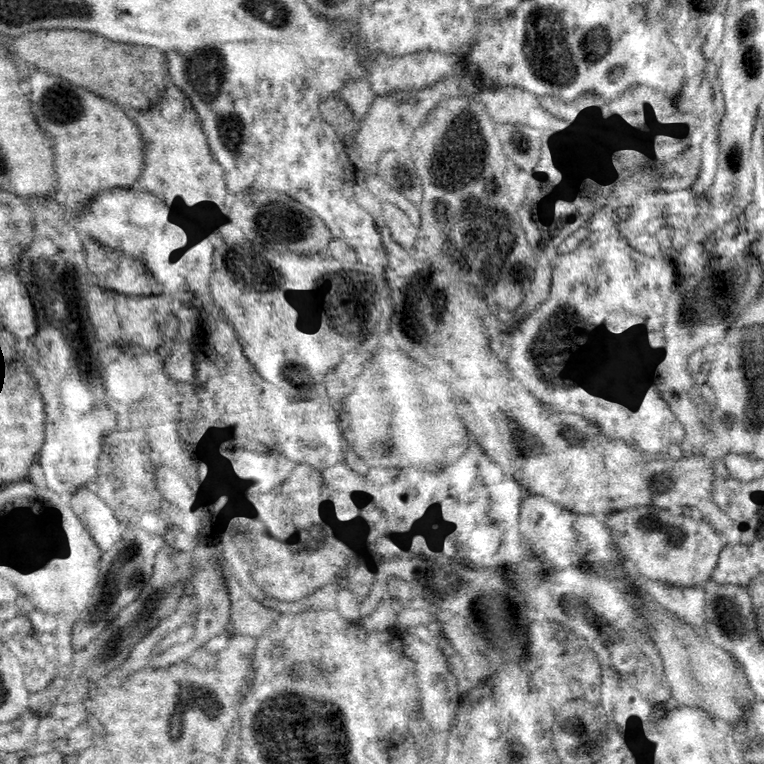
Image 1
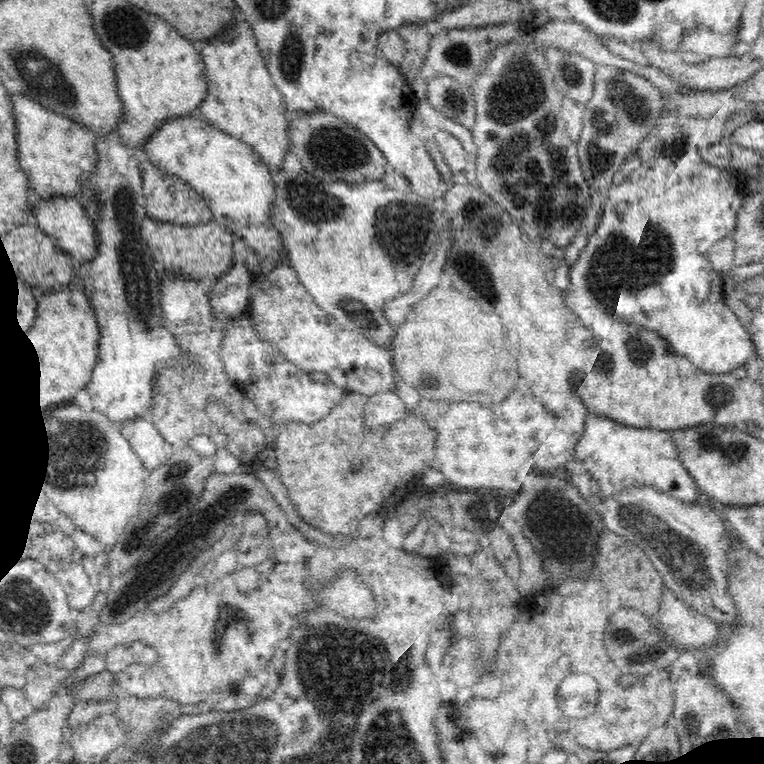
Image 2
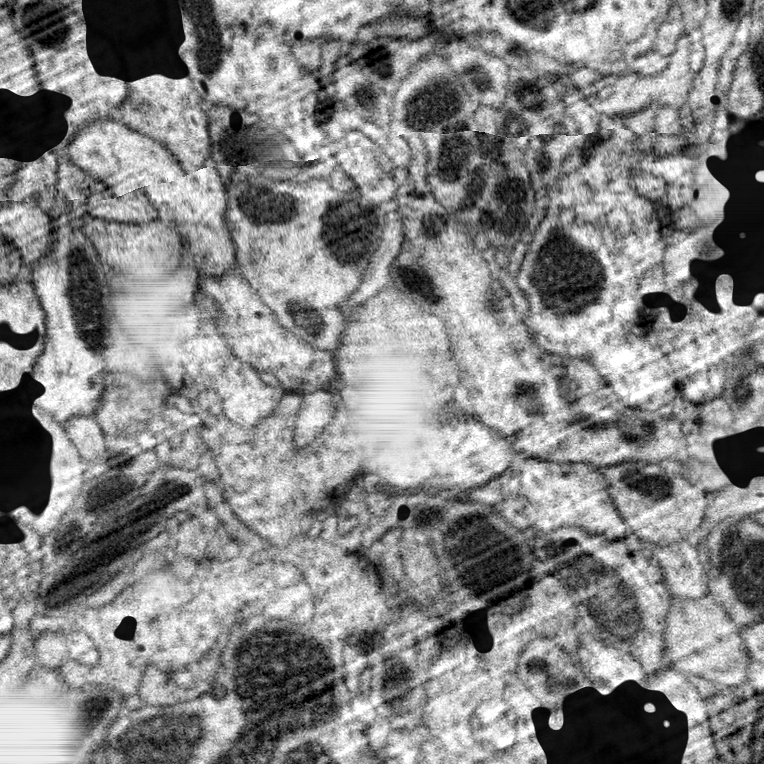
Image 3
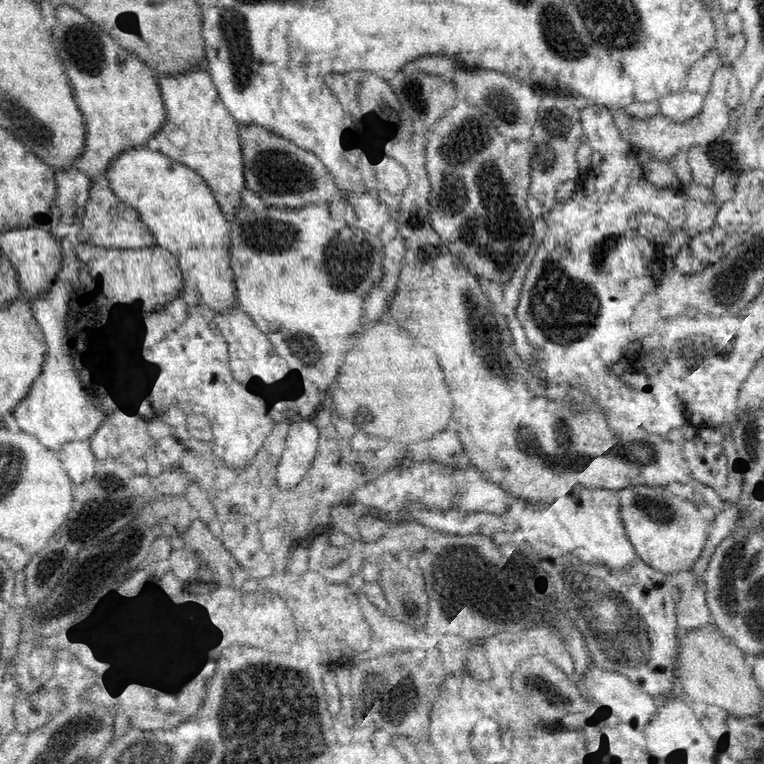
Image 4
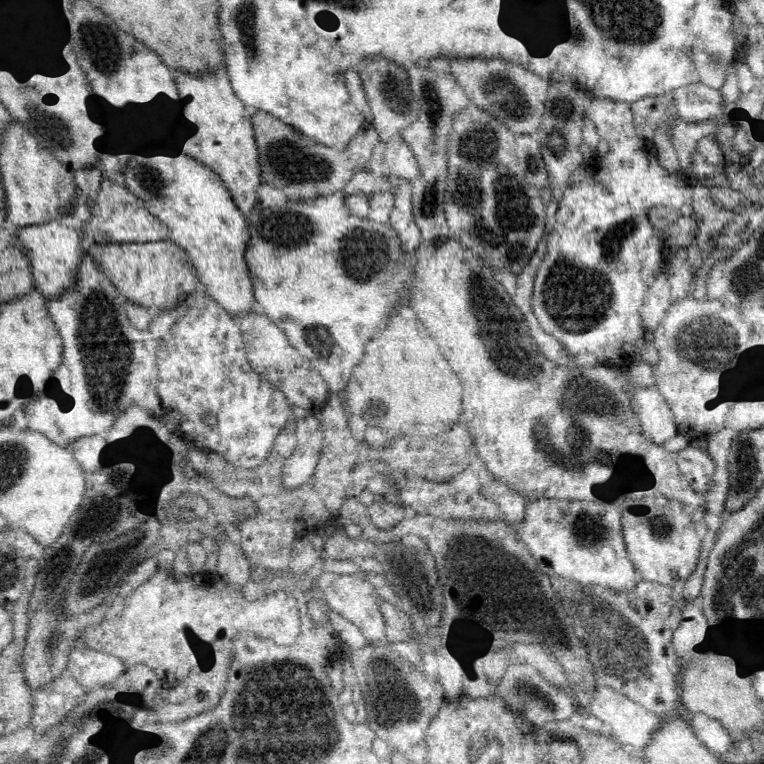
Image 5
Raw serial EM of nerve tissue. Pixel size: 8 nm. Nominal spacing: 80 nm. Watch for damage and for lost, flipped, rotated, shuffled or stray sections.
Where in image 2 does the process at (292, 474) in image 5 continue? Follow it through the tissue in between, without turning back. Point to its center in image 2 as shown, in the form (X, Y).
(381, 409)

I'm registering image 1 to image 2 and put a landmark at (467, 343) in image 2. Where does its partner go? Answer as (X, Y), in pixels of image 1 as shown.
(420, 411)

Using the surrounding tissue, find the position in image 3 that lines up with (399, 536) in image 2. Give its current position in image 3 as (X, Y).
(332, 536)

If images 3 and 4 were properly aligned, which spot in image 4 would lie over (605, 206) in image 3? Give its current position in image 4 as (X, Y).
(599, 243)

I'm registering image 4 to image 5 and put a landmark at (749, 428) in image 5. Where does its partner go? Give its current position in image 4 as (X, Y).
(757, 419)

